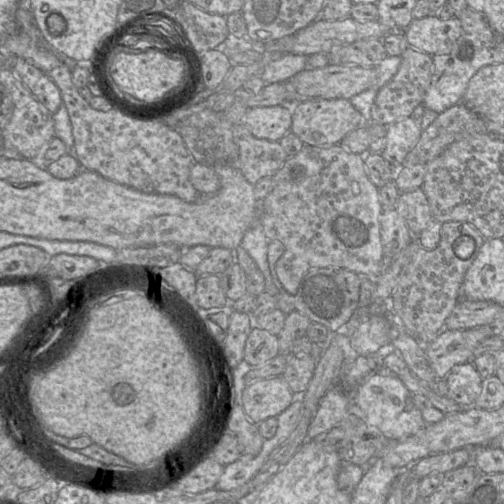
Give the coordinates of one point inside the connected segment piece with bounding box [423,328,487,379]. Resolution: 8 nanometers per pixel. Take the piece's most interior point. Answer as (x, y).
(449, 348)

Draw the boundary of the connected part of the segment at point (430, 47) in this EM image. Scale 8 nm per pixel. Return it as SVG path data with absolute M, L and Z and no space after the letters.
M430 14L421 19L413 19L404 35L408 45L431 56L447 54L462 34L458 17L442 20Z

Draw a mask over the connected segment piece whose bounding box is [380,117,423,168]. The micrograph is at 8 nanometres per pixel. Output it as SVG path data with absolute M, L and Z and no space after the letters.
M414 117L400 119L387 126L387 143L380 153L394 168L399 168L421 136L422 128Z

